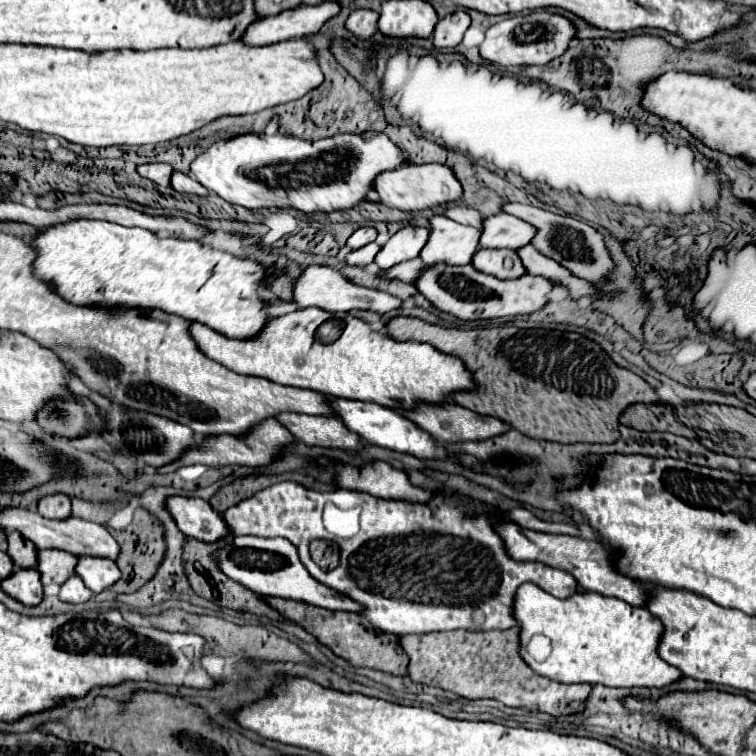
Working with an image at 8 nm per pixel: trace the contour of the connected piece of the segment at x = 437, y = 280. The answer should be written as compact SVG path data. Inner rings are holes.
M434 264L434 268L426 268L426 272L422 272L414 288L440 312L448 312L460 320L488 320L540 310L548 302L548 292L552 290L552 284L546 278L532 274L524 274L516 280L498 280L494 276L478 272L470 264Z

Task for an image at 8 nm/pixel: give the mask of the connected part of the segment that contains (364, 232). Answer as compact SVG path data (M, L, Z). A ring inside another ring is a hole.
M358 228L358 230L348 238L346 246L348 246L348 250L358 250L358 248L374 242L376 236L378 236L378 234L376 234L374 228Z

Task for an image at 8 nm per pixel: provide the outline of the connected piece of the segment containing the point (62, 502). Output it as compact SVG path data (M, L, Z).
M54 494L54 496L46 496L40 500L38 504L38 512L40 516L46 516L46 518L66 518L66 516L72 516L72 510L70 510L70 498L64 496L64 494Z

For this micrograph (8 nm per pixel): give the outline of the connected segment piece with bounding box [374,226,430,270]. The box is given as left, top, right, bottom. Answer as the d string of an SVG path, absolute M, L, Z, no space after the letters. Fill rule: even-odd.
M406 226L398 230L376 254L374 262L378 264L380 270L388 270L400 262L416 258L428 240L428 234L430 232L426 228L418 228L418 226Z

